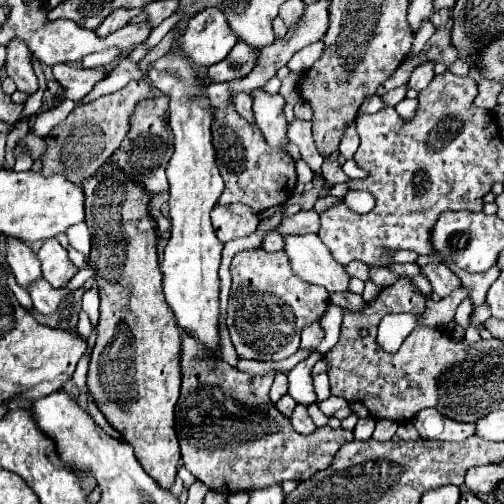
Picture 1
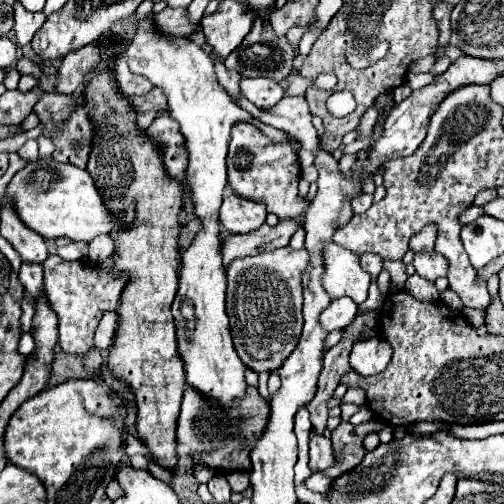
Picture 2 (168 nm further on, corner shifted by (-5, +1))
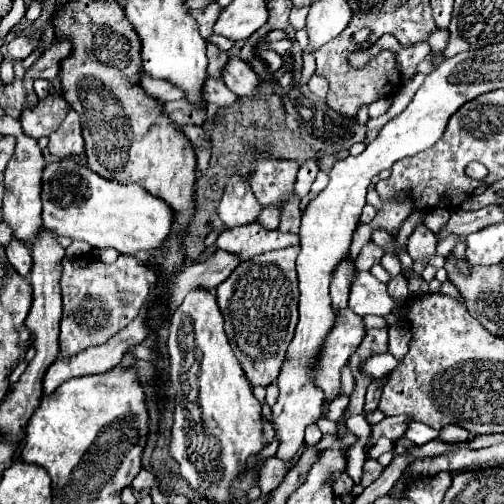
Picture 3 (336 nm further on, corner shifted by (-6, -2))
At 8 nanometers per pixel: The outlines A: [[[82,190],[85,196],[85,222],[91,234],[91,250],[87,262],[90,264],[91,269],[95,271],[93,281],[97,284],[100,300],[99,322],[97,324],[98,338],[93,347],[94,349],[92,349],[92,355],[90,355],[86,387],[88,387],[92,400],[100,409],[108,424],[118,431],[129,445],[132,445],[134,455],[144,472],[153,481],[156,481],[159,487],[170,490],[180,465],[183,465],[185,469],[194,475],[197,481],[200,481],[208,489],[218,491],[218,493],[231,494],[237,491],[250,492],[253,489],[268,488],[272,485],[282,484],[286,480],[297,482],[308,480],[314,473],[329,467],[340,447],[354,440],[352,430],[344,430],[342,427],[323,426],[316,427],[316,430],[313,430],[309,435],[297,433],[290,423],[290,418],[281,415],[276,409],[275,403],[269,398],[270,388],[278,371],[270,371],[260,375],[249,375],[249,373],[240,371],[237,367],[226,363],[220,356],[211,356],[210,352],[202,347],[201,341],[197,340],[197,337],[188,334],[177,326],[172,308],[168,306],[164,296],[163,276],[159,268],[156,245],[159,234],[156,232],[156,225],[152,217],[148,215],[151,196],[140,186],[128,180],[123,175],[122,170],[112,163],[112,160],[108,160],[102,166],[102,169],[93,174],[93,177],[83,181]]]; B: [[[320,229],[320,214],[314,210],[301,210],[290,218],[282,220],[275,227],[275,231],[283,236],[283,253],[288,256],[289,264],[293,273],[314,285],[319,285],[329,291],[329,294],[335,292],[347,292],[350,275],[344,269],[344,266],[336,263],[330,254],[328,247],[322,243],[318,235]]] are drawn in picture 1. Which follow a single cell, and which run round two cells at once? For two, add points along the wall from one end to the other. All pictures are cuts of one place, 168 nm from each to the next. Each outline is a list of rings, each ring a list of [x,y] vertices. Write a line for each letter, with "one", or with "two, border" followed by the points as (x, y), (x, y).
A: two, border (181, 330), (178, 356), (180, 390), (174, 405), (174, 430), (180, 449), (181, 464)
B: two, border (317, 234), (310, 232), (302, 234), (289, 233), (283, 236)

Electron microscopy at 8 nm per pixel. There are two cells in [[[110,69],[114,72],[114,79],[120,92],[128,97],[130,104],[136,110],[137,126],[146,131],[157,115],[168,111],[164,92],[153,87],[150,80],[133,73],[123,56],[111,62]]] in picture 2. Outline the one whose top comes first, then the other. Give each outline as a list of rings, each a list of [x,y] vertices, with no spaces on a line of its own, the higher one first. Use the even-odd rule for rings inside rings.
[[[123,56],[111,62],[110,69],[114,72],[114,79],[120,92],[126,97],[142,96],[154,88],[150,80],[146,80],[143,76],[135,74],[129,69],[128,63],[126,63]]]
[[[152,88],[150,92],[142,96],[128,96],[130,104],[136,110],[137,126],[145,131],[157,115],[168,111],[168,103],[164,92],[159,88]]]

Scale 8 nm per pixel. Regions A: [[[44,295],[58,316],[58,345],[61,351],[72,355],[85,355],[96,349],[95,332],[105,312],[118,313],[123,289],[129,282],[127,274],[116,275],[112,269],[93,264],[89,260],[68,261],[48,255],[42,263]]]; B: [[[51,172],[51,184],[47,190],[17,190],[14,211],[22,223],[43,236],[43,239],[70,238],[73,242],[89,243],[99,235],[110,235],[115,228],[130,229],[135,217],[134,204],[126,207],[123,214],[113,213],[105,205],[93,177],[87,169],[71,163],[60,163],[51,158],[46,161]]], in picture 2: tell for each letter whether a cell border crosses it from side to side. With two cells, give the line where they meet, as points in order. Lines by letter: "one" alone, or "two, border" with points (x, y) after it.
A: one
B: one

